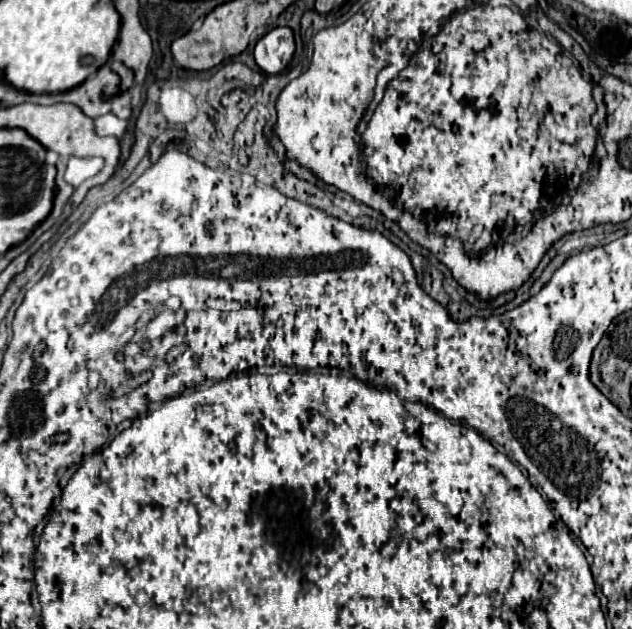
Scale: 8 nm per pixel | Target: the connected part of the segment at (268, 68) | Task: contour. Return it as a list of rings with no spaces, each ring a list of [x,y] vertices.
[[[276,27],[256,43],[254,59],[264,73],[276,75],[286,69],[294,51],[296,51],[294,31],[290,27]]]

